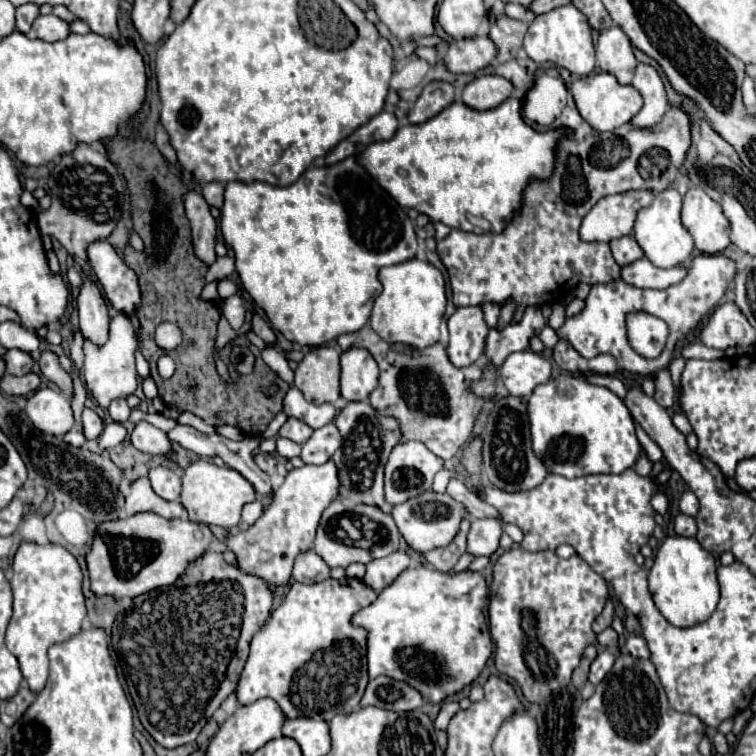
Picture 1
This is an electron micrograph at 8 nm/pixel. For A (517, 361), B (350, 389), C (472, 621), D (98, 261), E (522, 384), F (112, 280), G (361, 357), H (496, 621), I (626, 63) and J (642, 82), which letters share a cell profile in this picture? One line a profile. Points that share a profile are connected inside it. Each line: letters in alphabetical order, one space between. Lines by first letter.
A E
B G
C
D F
H
I
J

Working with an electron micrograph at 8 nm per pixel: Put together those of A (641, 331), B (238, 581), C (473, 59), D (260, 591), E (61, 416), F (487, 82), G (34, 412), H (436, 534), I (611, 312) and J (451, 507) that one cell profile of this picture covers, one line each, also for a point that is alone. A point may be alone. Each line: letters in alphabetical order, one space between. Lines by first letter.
A
B D
C
E G
F
H J
I

